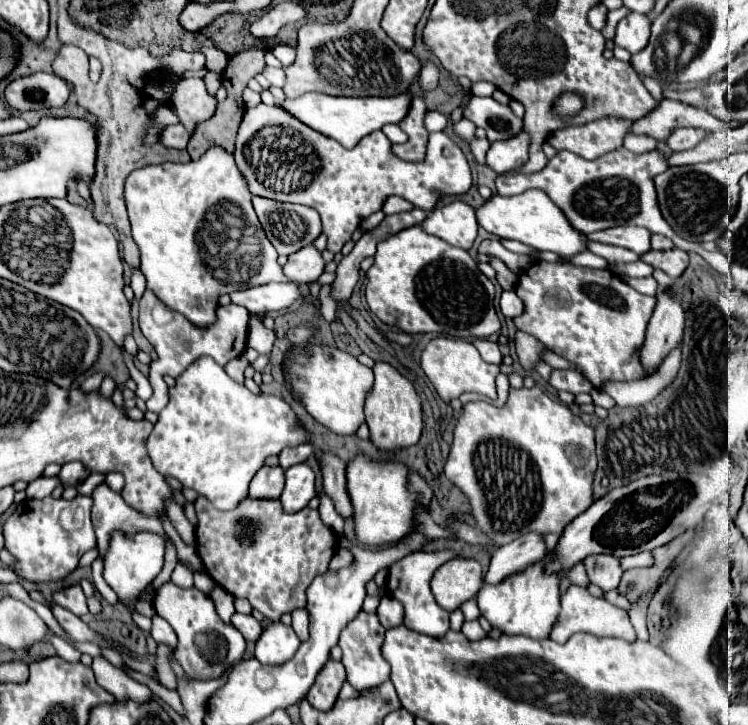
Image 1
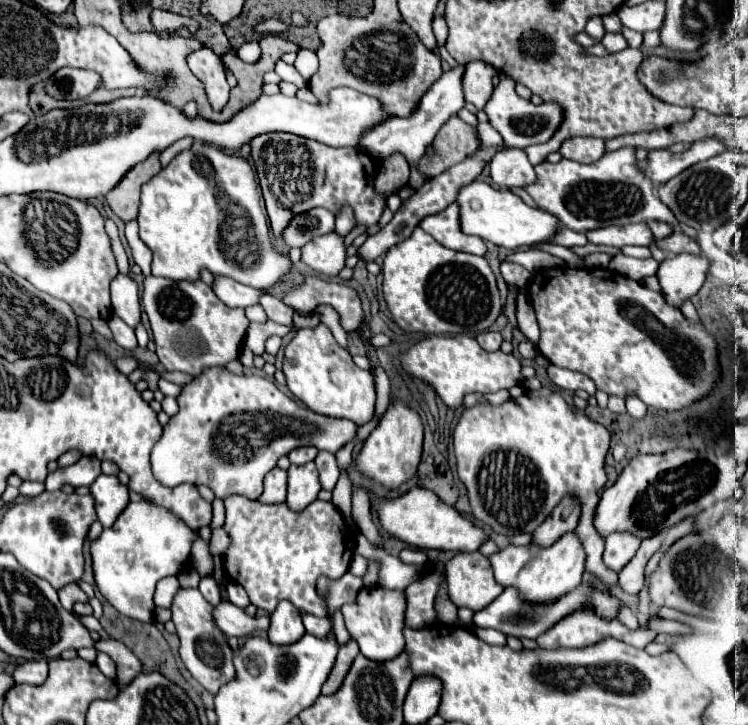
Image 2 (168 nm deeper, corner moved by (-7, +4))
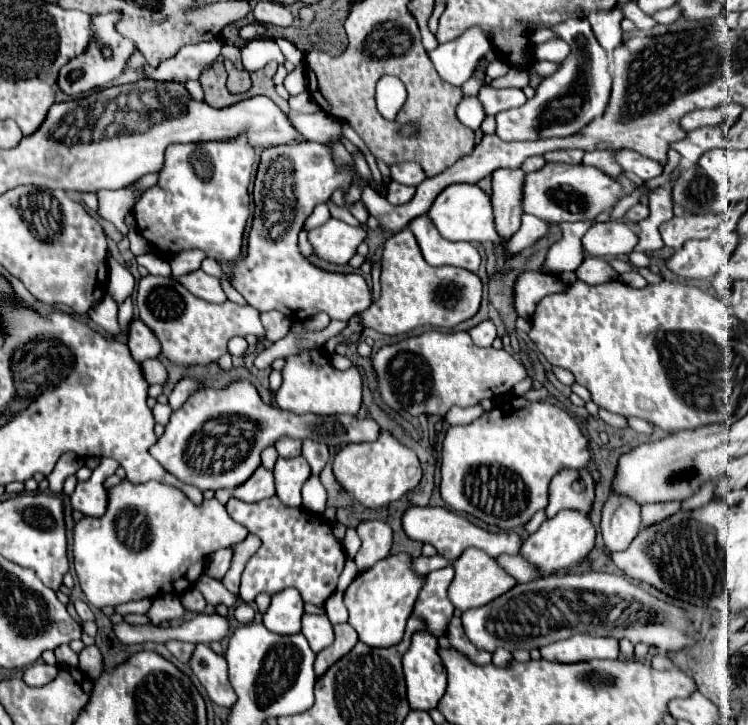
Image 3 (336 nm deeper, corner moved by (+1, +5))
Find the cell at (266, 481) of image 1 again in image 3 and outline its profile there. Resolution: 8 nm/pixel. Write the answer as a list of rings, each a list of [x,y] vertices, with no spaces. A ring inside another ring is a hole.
[[[259,466],[249,480],[245,480],[241,486],[233,490],[233,498],[243,502],[259,502],[269,496],[275,496],[275,484],[271,470],[263,466]]]

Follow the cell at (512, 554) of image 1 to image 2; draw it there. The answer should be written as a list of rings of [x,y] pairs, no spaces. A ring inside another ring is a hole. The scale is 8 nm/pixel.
[[[565,497],[555,509],[553,513],[541,523],[541,527],[537,527],[531,535],[531,543],[539,545],[539,547],[549,547],[553,545],[557,539],[561,539],[561,535],[569,533],[575,529],[579,519],[579,505],[575,499]]]

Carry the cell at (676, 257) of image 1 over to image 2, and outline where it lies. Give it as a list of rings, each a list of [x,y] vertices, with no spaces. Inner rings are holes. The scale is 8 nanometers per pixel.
[[[673,233],[673,235],[669,235],[667,239],[657,241],[657,247],[663,249],[663,251],[669,251],[669,253],[673,253],[673,255],[679,255],[679,253],[699,255],[699,253],[701,253],[699,245],[697,245],[691,237],[683,235],[683,233]]]

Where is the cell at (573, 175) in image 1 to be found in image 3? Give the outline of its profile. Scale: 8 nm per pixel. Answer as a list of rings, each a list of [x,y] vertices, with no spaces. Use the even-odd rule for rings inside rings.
[[[545,164],[541,170],[525,174],[523,206],[527,214],[537,216],[547,224],[595,220],[603,210],[611,210],[619,200],[621,186],[593,166],[571,166],[571,164]]]

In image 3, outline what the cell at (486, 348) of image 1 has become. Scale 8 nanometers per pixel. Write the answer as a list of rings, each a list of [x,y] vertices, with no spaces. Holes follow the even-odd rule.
[[[487,320],[487,322],[481,322],[475,328],[471,328],[469,336],[473,338],[473,342],[477,346],[491,346],[493,340],[495,340],[495,336],[497,336],[497,330],[495,330],[495,324]]]

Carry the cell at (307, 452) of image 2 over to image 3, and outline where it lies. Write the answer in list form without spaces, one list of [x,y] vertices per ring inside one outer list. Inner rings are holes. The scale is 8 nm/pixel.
[[[283,436],[275,442],[275,450],[279,452],[279,456],[283,458],[295,458],[301,454],[301,440],[297,438],[289,438],[289,436]]]

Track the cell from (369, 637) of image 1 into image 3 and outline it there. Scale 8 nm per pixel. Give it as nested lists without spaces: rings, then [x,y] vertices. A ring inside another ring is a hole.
[[[409,554],[387,556],[369,570],[359,572],[345,590],[349,624],[359,632],[359,640],[373,648],[387,648],[401,642],[407,618],[413,612],[413,602],[421,592],[421,582],[425,582],[425,576],[413,570]]]

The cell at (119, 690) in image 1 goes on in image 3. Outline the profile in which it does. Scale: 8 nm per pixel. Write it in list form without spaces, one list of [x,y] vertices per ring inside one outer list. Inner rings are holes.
[[[87,646],[79,652],[79,668],[89,678],[97,678],[103,672],[101,666],[101,652],[97,646]]]

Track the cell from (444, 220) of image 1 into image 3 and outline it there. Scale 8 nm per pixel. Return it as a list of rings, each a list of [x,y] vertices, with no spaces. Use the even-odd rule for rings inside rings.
[[[419,216],[409,224],[409,230],[417,238],[425,262],[431,266],[457,266],[477,272],[481,264],[479,252],[469,242],[445,240],[427,216]]]

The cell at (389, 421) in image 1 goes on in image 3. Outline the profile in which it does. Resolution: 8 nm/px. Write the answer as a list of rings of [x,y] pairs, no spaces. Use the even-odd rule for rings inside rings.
[[[381,432],[379,440],[375,440],[371,444],[347,444],[345,448],[341,448],[333,458],[333,474],[335,474],[337,482],[353,496],[353,500],[363,504],[365,508],[381,508],[381,506],[387,506],[387,504],[399,500],[403,494],[407,494],[409,490],[413,490],[419,484],[421,466],[419,466],[419,458],[413,450],[401,446],[389,432]]]

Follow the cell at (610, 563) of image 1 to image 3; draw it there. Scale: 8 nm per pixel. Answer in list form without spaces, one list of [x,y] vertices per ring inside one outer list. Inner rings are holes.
[[[611,492],[601,512],[601,536],[605,548],[611,554],[617,550],[625,550],[629,542],[637,536],[639,528],[641,528],[639,504],[617,492]]]

